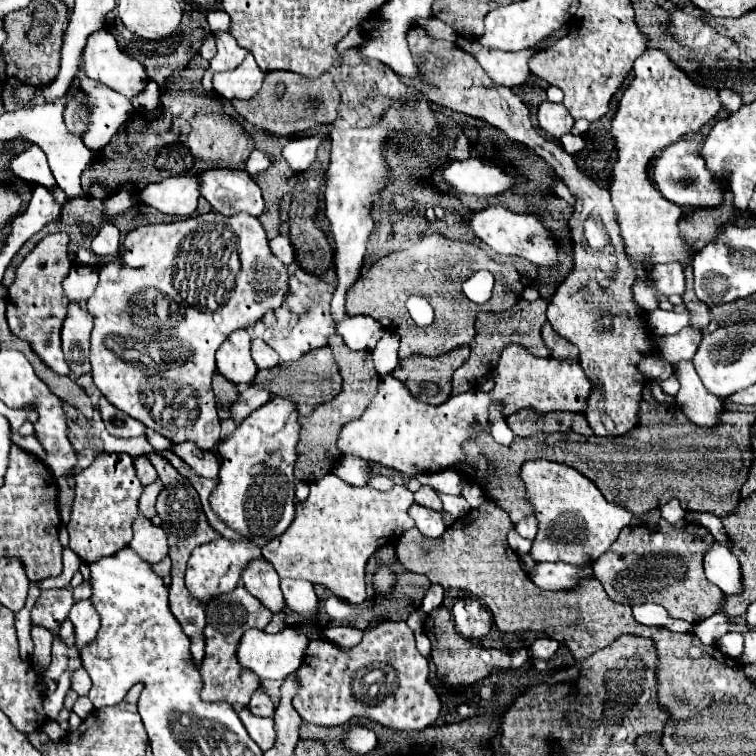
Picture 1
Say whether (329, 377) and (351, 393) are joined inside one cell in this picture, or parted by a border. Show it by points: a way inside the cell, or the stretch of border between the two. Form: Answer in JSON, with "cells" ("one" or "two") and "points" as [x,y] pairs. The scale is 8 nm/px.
{"cells":"two","points":[[300,416],[311,416],[315,409],[318,409],[321,405],[329,404],[341,392],[343,380],[340,369],[333,357],[331,348],[328,346]]}

